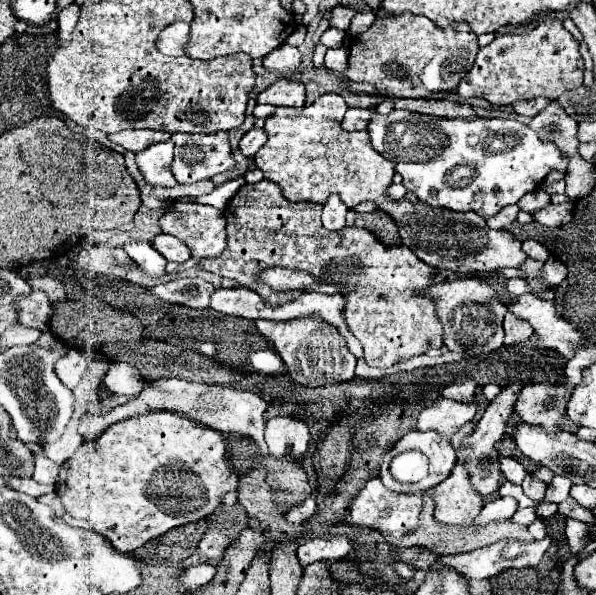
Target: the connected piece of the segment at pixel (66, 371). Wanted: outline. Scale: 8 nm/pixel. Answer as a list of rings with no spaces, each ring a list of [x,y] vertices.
[[[71,348],[71,350],[55,364],[55,372],[57,372],[59,380],[61,380],[67,388],[75,390],[77,384],[81,382],[83,374],[85,374],[85,370],[89,368],[89,362],[94,359],[93,355],[96,356],[96,353],[89,352],[89,350],[87,350],[87,352],[81,352],[81,350]]]

